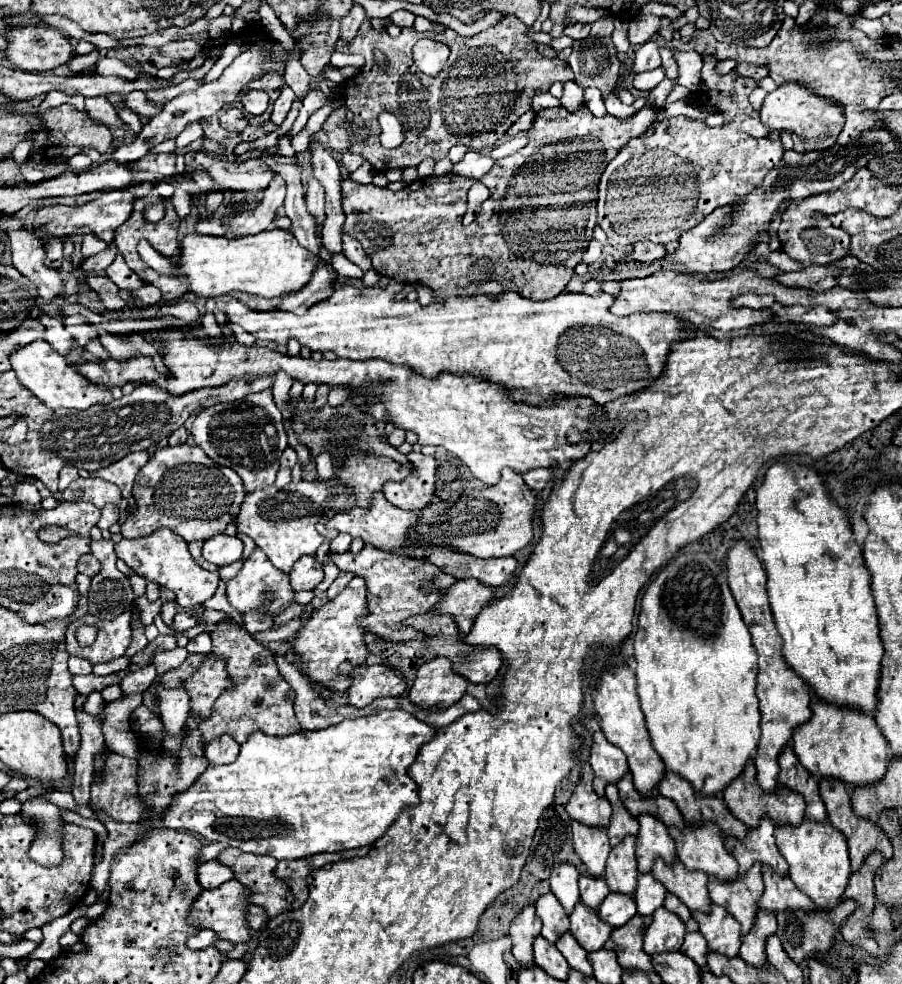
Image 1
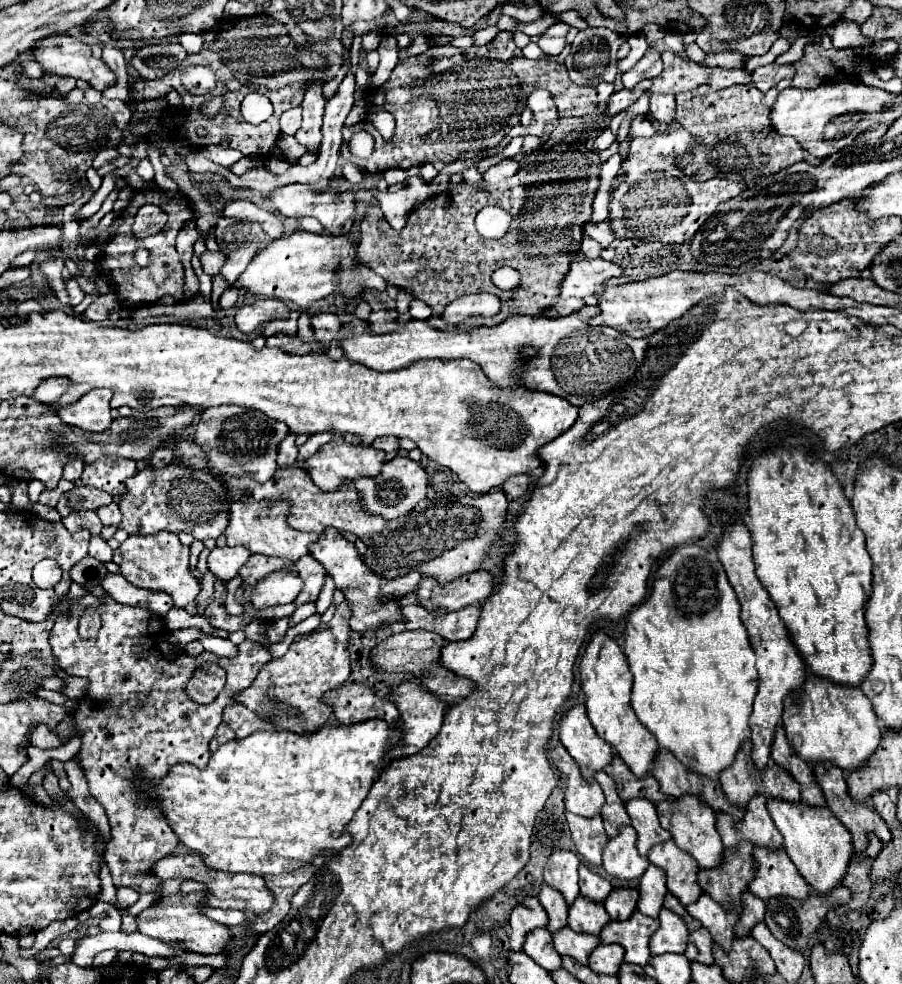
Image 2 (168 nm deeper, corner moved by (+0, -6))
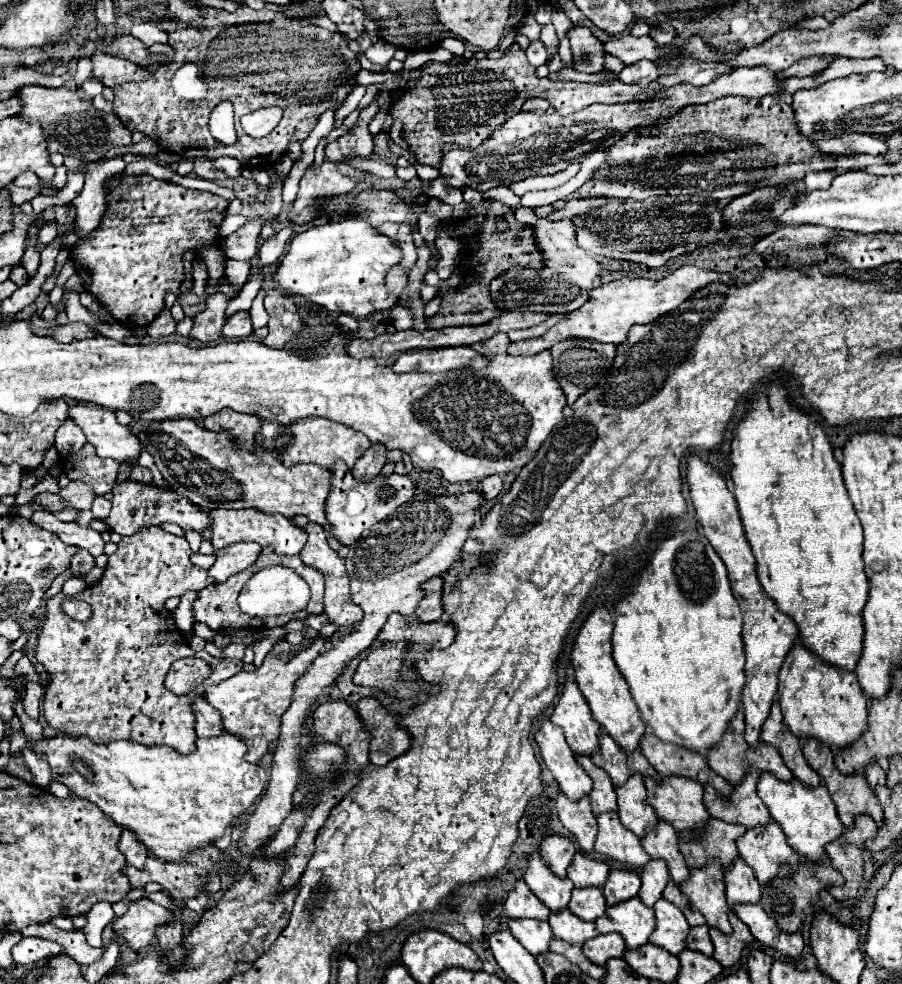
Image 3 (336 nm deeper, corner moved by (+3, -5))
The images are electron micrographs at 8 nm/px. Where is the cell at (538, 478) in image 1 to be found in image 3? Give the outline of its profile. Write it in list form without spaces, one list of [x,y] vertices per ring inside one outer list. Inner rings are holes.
[[[488,476],[488,478],[480,480],[476,484],[476,490],[482,494],[482,498],[494,500],[502,490],[502,476]]]

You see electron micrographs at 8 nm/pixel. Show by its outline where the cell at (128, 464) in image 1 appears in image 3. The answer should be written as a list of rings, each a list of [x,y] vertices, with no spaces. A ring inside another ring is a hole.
[[[86,444],[80,452],[62,458],[62,472],[70,480],[82,480],[94,488],[96,494],[108,494],[118,478],[118,462],[112,458],[98,458],[92,444]]]

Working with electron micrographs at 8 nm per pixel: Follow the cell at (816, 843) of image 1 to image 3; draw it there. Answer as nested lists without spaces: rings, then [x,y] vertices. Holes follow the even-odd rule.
[[[762,772],[760,780],[758,780],[758,796],[762,798],[762,802],[766,804],[766,808],[770,810],[770,816],[782,826],[788,844],[804,858],[812,860],[812,862],[824,862],[826,858],[826,850],[824,846],[832,840],[836,840],[842,832],[844,826],[836,814],[836,806],[828,794],[828,788],[824,784],[820,786],[804,786],[800,780],[778,780],[776,776],[772,776],[770,772]]]

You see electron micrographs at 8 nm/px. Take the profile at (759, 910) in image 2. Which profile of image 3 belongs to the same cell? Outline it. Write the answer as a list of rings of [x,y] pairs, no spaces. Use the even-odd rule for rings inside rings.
[[[740,856],[724,872],[724,886],[730,906],[760,900],[760,884],[756,880],[756,874]]]

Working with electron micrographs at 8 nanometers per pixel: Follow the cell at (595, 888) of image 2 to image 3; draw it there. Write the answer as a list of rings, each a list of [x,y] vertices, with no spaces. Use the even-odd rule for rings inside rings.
[[[578,852],[568,866],[568,878],[574,882],[576,888],[586,888],[586,886],[602,888],[608,878],[608,872],[610,866],[604,860],[590,858],[584,852]]]

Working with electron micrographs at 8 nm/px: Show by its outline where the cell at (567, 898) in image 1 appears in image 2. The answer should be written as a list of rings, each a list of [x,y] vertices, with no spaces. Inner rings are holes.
[[[555,851],[545,867],[545,883],[563,893],[567,905],[579,897],[577,885],[579,857],[571,851]]]

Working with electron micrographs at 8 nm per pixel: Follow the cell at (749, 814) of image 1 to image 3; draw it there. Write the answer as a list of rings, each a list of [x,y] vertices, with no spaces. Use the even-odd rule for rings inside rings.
[[[738,708],[738,714],[734,714],[734,720],[728,724],[728,730],[724,732],[724,738],[720,738],[718,746],[714,746],[708,754],[706,754],[706,760],[710,764],[710,768],[720,774],[722,778],[726,778],[730,784],[738,784],[746,770],[748,768],[758,768],[758,770],[768,770],[772,772],[776,778],[780,780],[792,780],[792,772],[788,770],[788,766],[784,764],[782,756],[778,754],[778,750],[774,746],[768,746],[766,742],[758,742],[758,746],[750,746],[746,740],[744,740],[744,712],[742,708]]]

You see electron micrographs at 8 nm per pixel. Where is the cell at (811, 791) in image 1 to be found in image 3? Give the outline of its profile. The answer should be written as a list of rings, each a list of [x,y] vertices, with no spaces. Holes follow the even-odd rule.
[[[776,700],[772,704],[772,708],[770,708],[768,720],[762,726],[760,740],[770,744],[770,746],[776,746],[780,750],[780,756],[784,758],[786,766],[794,772],[794,776],[800,782],[804,782],[808,786],[818,786],[820,784],[820,776],[808,766],[808,762],[802,756],[800,740],[784,726],[782,714],[780,714],[780,704]]]

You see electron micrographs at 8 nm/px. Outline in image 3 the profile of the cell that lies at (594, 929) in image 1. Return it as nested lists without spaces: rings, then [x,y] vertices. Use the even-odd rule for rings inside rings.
[[[574,888],[572,890],[572,900],[568,904],[568,908],[582,920],[590,920],[594,922],[596,918],[600,918],[606,912],[606,898],[602,894],[600,888]]]

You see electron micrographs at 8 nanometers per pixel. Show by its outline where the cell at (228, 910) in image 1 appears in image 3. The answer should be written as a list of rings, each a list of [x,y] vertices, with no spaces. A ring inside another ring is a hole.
[[[140,898],[130,902],[128,912],[120,918],[114,918],[112,930],[118,938],[122,938],[134,952],[154,944],[156,926],[168,924],[172,920],[172,912],[162,908],[148,898]]]

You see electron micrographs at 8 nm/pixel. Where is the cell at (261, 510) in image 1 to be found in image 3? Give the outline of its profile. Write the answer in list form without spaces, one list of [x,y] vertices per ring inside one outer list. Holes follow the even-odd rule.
[[[212,510],[210,518],[212,518],[212,526],[208,530],[212,532],[210,540],[216,550],[234,542],[258,542],[260,546],[274,546],[276,554],[292,556],[292,554],[300,554],[308,538],[304,530],[294,526],[282,514],[264,514],[262,510]]]

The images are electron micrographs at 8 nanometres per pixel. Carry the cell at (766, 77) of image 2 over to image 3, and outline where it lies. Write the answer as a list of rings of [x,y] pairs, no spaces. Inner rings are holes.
[[[806,58],[806,60],[800,60],[800,62],[794,62],[788,70],[784,70],[780,76],[784,78],[790,78],[790,76],[814,76],[814,74],[820,74],[824,68],[828,68],[832,62],[832,58]]]

